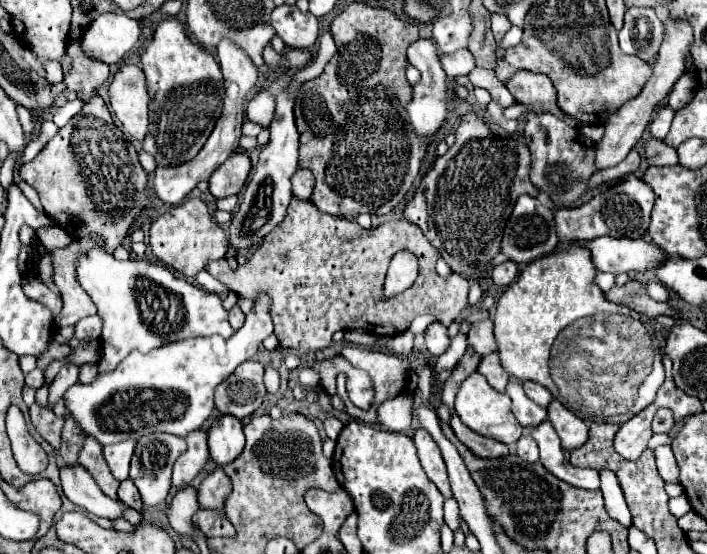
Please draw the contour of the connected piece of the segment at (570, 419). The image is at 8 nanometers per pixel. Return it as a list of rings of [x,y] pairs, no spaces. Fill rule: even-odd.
[[[558,400],[550,402],[548,420],[558,432],[564,450],[580,448],[588,440],[588,426],[578,416],[574,416],[570,410],[566,410]]]

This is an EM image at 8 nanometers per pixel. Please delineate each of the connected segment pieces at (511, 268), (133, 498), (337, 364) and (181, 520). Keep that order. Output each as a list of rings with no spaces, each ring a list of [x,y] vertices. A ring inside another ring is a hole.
[[[504,262],[494,266],[492,270],[492,280],[496,286],[510,286],[518,276],[518,266],[516,262]]]
[[[124,480],[118,488],[118,500],[122,500],[124,504],[128,504],[130,508],[142,512],[142,500],[140,500],[140,494],[136,490],[136,486],[130,482],[130,480]]]
[[[332,358],[332,360],[326,360],[326,362],[318,362],[314,366],[314,370],[320,374],[322,378],[322,388],[326,390],[326,394],[334,396],[336,394],[336,374],[342,372],[344,364],[346,362],[344,358]]]
[[[186,486],[176,492],[172,498],[170,506],[164,510],[168,516],[170,526],[182,534],[194,538],[194,528],[192,528],[192,516],[198,512],[198,502],[196,502],[196,488]]]

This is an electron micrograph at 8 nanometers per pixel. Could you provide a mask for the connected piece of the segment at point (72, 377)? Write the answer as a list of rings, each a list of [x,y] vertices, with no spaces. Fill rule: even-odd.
[[[64,366],[48,388],[48,406],[54,408],[54,404],[64,396],[64,392],[76,382],[78,382],[78,366]]]

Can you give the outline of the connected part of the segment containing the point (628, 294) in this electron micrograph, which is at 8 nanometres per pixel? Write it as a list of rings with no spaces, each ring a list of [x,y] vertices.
[[[630,278],[624,286],[614,284],[608,292],[604,292],[604,298],[614,302],[614,304],[626,306],[626,308],[630,308],[630,310],[634,310],[634,312],[638,312],[646,318],[678,316],[680,314],[676,308],[652,300],[646,292],[646,284],[640,282],[640,280],[634,280],[634,278]]]

